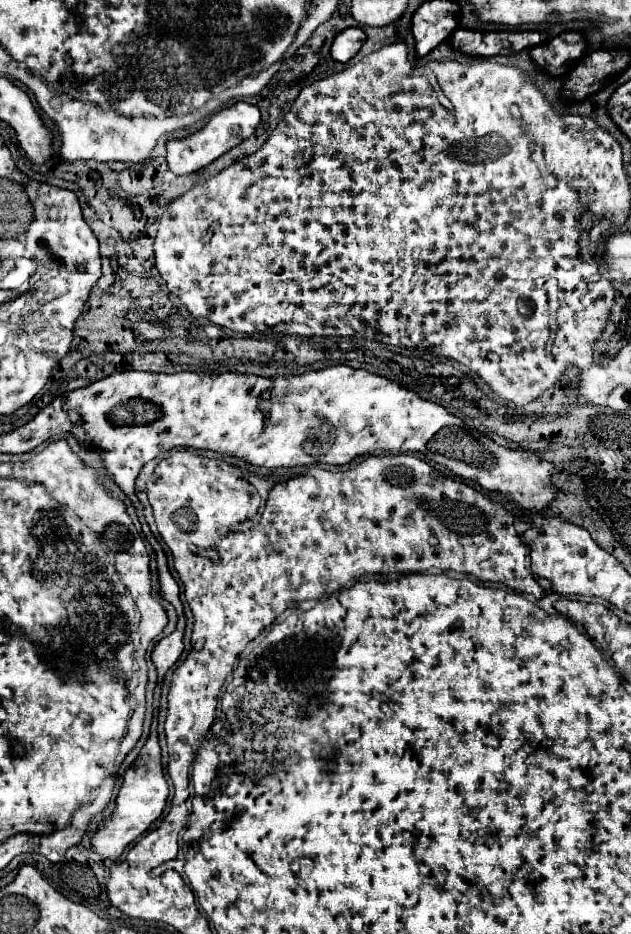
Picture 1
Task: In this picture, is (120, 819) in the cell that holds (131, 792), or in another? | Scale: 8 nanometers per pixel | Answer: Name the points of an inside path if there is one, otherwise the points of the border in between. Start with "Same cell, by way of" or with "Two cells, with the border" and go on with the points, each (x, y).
Same cell, by way of (125, 822)

